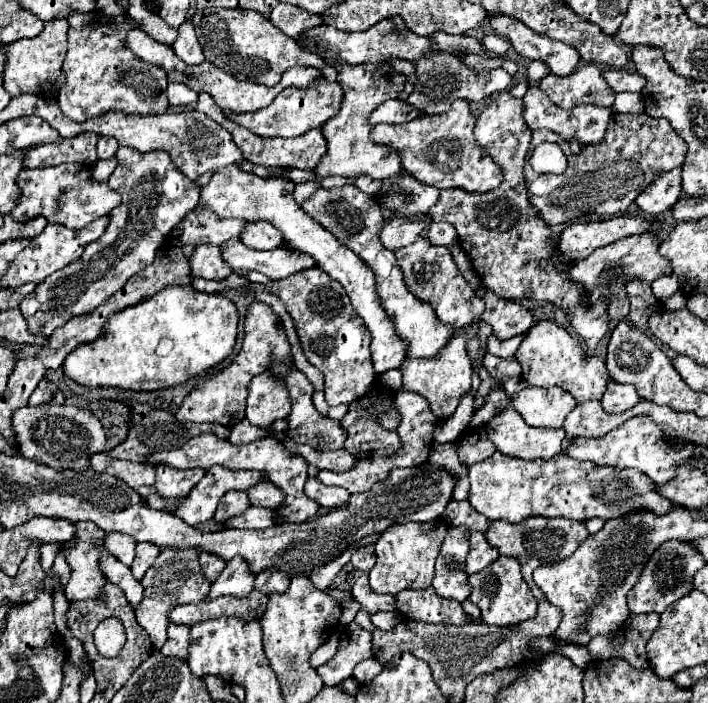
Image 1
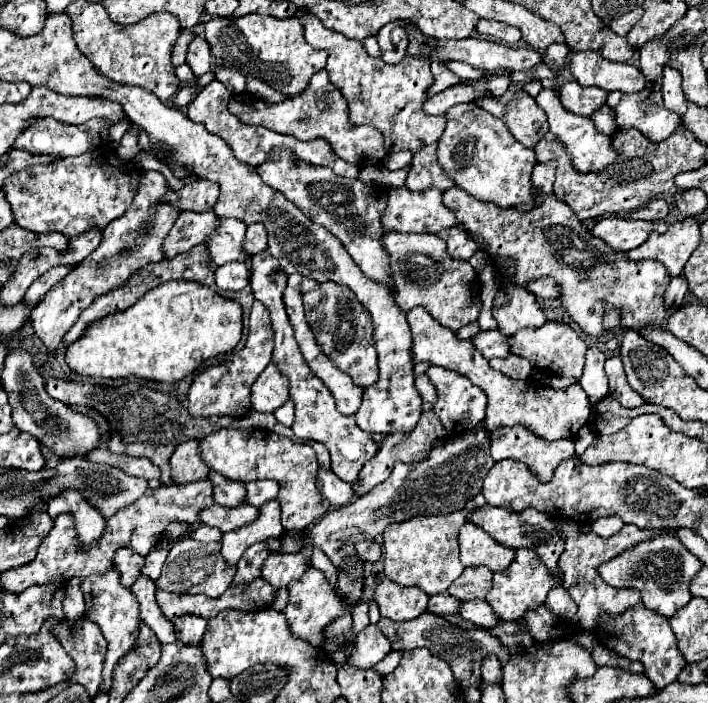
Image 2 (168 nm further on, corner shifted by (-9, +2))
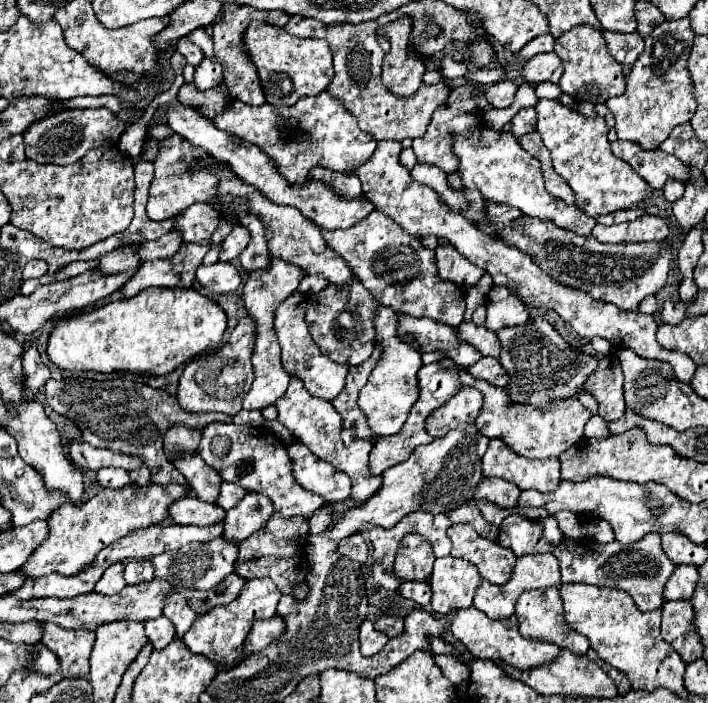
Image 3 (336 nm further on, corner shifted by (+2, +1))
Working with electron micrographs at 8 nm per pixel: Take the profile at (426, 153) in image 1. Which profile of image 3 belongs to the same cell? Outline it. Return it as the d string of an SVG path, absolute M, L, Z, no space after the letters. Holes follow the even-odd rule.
M477 126L469 138L457 136L453 150L461 160L459 172L463 176L463 186L467 190L479 190L485 200L493 200L505 206L515 206L525 216L551 220L555 222L555 226L571 230L581 236L589 236L593 226L597 224L595 218L587 216L577 206L569 206L561 202L559 198L553 198L545 190L543 174L541 174L537 158L525 152L517 144L517 138L511 132L495 132L485 126Z

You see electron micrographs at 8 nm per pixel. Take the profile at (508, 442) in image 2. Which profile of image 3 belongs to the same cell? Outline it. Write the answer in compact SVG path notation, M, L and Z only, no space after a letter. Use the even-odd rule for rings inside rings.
M493 438L489 440L489 448L483 456L483 476L503 478L507 482L517 484L521 490L539 490L539 492L553 492L559 486L559 458L545 458L545 460L529 460L515 454L503 440Z

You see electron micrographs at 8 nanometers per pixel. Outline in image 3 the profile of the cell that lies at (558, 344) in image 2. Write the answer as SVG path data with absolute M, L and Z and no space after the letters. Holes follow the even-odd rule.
M463 320L461 326L455 328L455 332L457 332L457 338L461 338L463 342L475 346L483 356L497 358L499 352L501 352L501 344L499 344L497 334L487 330L487 328L473 326L471 320Z

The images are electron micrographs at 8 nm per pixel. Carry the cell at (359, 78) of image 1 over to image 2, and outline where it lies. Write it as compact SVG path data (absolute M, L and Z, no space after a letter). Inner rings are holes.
M312 13L300 17L300 21L304 25L306 41L312 47L320 47L328 51L326 69L330 81L342 91L342 95L348 101L352 127L360 127L360 125L376 127L384 135L388 153L396 153L396 151L416 153L424 145L434 143L444 133L446 119L430 117L422 111L422 103L428 99L428 87L434 81L428 59L406 55L400 63L388 65L382 59L368 57L360 41L348 39L336 31L326 29Z

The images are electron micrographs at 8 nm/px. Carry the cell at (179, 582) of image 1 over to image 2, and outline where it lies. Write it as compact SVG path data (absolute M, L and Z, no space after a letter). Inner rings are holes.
M182 537L172 545L156 587L172 593L204 593L208 597L220 597L232 583L234 573L236 569L226 565L220 555L220 543L202 543L192 537Z

